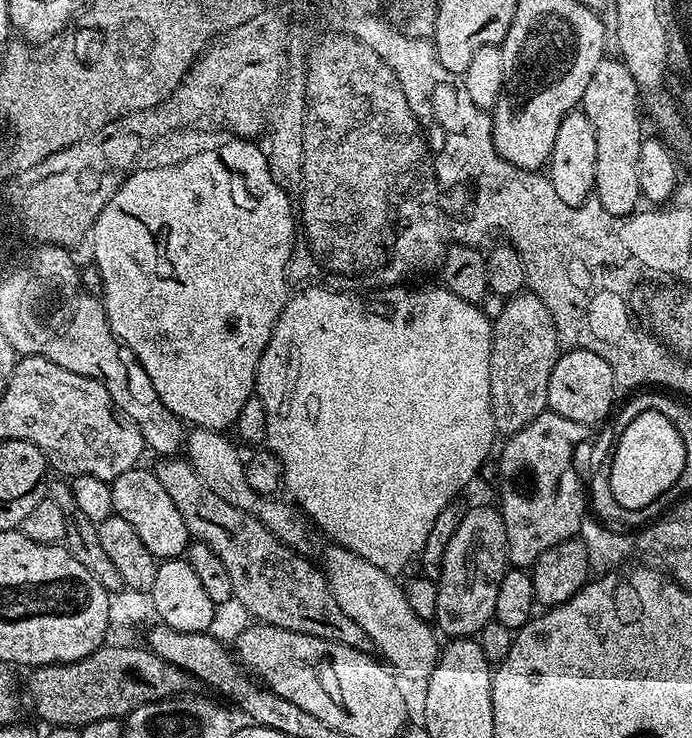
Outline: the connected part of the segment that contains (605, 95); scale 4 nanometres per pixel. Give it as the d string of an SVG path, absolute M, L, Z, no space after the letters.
M605 58L598 70L594 70L582 101L582 110L586 118L590 118L590 126L594 126L594 142L598 142L594 198L615 216L631 216L642 204L638 186L638 150L642 150L645 137L640 133L640 99L642 93L628 65L619 58Z

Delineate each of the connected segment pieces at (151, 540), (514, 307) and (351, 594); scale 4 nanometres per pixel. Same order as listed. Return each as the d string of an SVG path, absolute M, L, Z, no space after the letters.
M137 466L126 470L126 474L122 474L117 480L111 481L111 485L113 513L126 518L126 522L130 522L130 526L134 526L138 538L142 538L146 550L150 550L150 554L154 554L157 561L175 560L187 553L190 537L186 530L186 522L182 522L182 514L178 514L174 501L167 496L166 489L162 487L162 482L158 482L155 471L148 469L147 472L144 466Z
M531 290L519 292L516 296L507 297L503 301L504 309L500 317L492 320L492 349L490 350L490 394L492 395L492 422L501 437L507 438L520 432L534 418L541 416L548 408L548 387L550 374L554 370L556 360L562 355L562 345L554 318L550 318L550 310Z
M337 544L324 554L322 570L330 586L330 594L334 594L334 602L342 606L349 618L354 618L358 626L368 636L368 643L405 681L427 681L440 661L441 641L436 641L437 633L429 621L418 618L414 610L410 610L410 602L406 602L403 587L395 584L391 573L379 570L372 562L346 550Z

